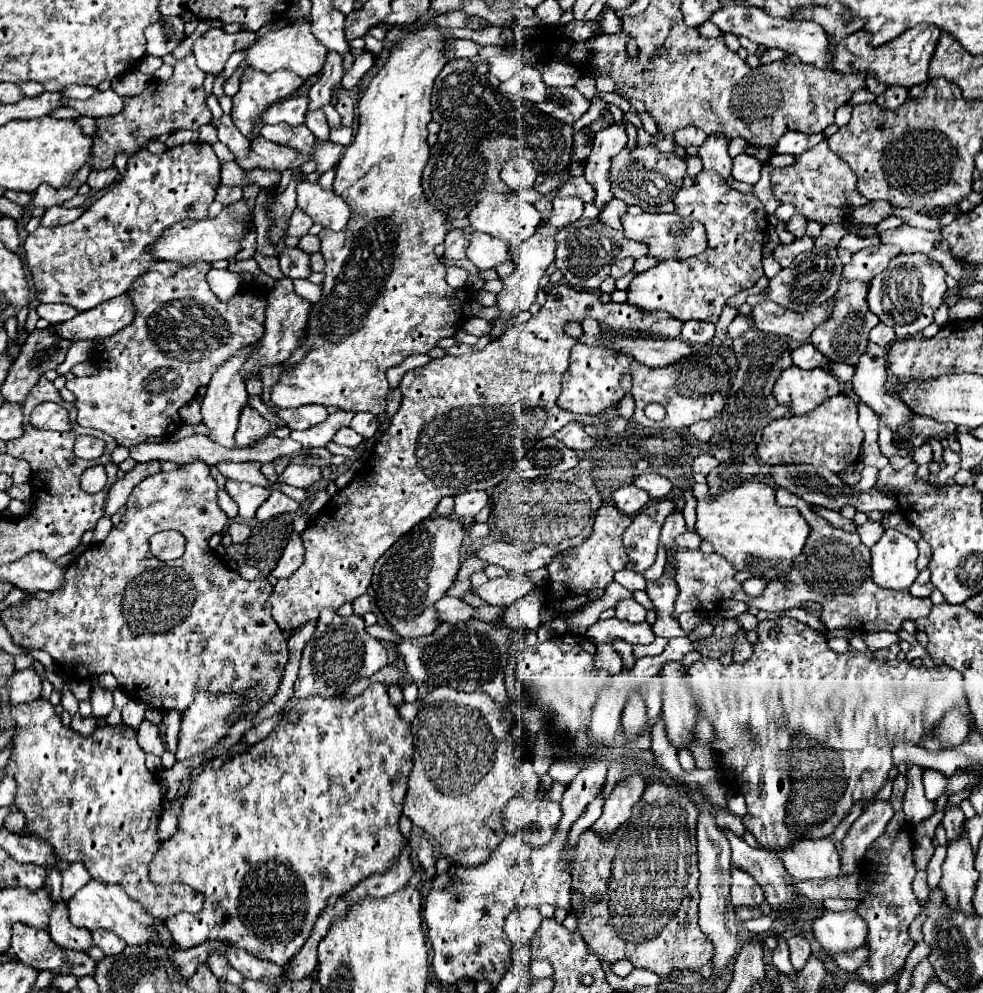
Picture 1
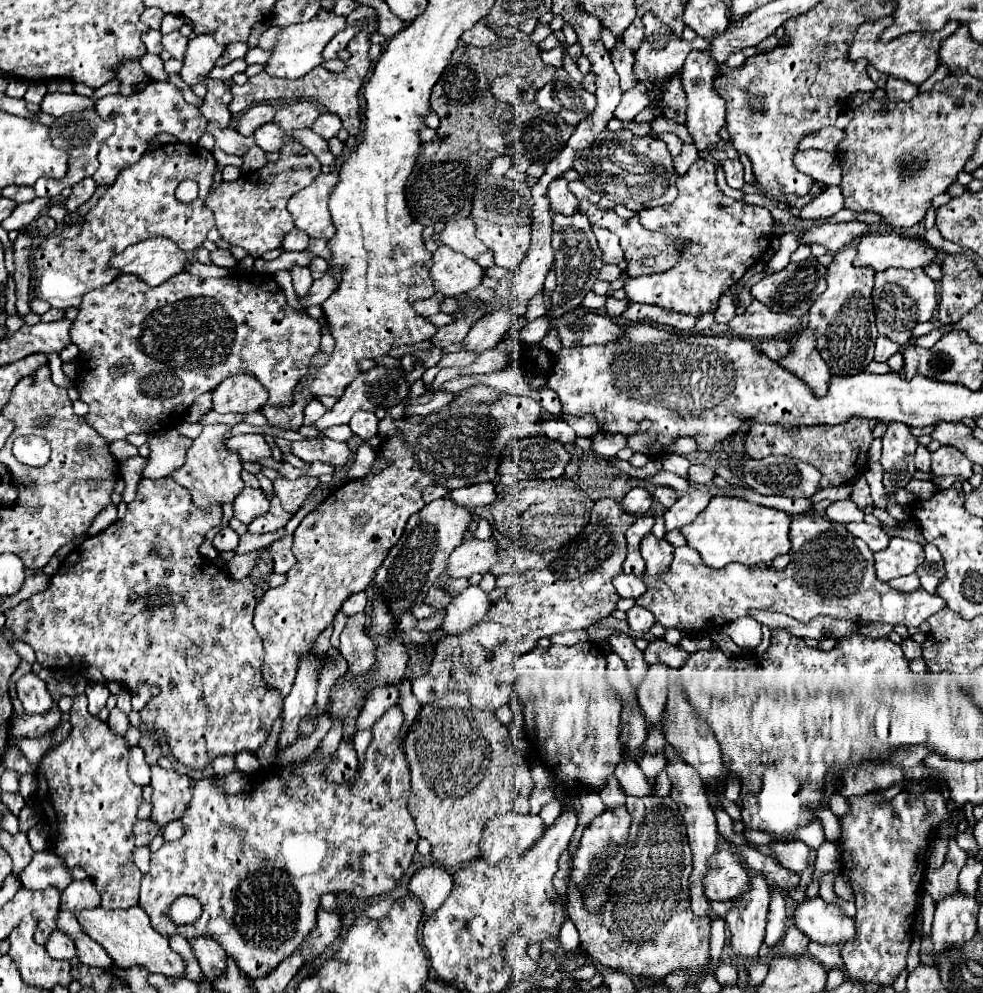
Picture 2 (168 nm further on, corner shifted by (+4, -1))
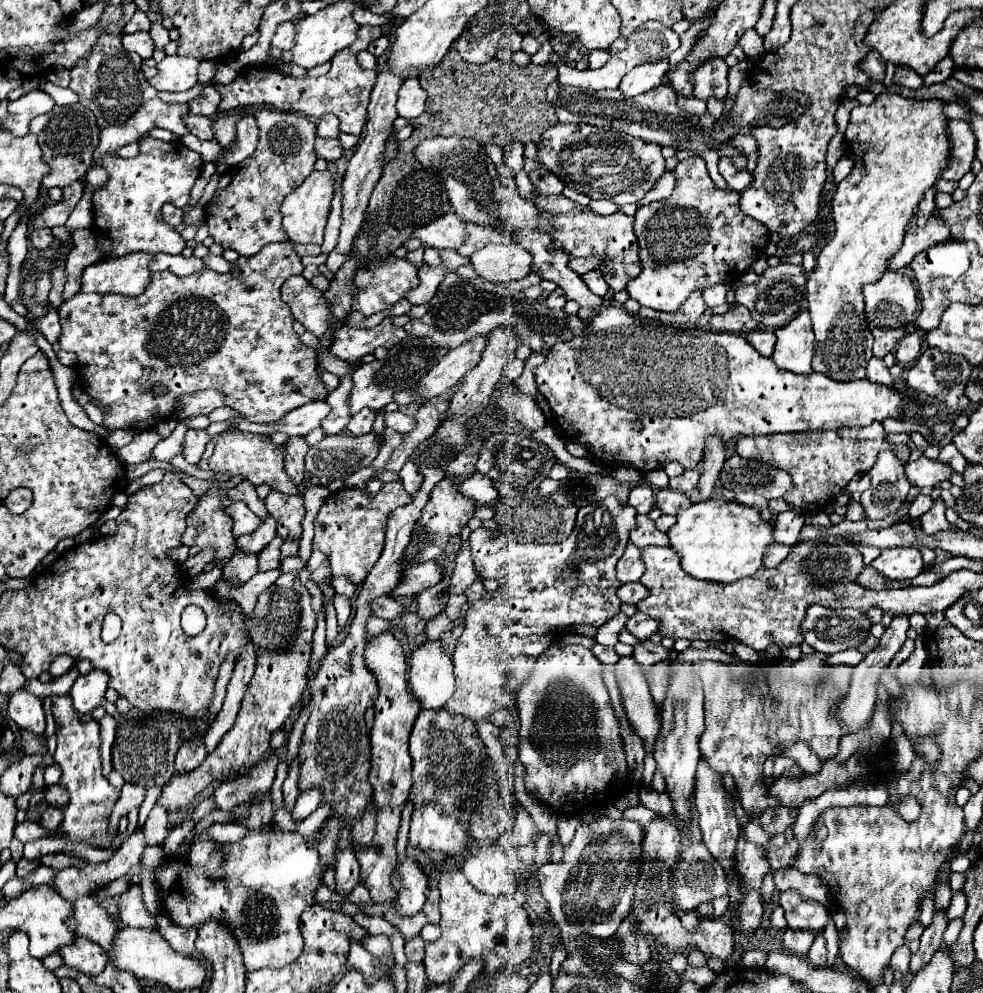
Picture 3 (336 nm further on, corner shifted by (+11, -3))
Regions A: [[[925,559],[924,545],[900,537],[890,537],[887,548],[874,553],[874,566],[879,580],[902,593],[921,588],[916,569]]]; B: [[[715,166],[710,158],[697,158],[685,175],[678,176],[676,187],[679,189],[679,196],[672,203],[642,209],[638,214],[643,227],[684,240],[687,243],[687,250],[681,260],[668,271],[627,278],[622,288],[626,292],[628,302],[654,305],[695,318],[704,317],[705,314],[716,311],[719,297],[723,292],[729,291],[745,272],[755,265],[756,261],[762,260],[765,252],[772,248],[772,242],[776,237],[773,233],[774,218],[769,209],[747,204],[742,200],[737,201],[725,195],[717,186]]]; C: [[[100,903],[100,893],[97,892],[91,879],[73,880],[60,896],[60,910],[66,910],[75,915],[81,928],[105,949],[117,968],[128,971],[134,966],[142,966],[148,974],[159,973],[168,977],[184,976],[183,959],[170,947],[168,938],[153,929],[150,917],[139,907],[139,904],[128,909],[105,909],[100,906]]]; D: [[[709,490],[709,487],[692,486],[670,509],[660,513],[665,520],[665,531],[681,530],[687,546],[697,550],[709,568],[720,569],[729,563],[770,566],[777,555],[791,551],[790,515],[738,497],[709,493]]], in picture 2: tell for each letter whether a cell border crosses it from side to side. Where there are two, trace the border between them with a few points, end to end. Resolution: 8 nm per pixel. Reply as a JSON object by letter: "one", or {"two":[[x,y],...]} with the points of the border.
{"A":{"two":[[915,573],[903,574],[887,582]]},"B":"one","C":{"two":[[99,906],[75,909],[72,912]]},"D":{"two":[[715,494],[690,522],[679,529]]}}

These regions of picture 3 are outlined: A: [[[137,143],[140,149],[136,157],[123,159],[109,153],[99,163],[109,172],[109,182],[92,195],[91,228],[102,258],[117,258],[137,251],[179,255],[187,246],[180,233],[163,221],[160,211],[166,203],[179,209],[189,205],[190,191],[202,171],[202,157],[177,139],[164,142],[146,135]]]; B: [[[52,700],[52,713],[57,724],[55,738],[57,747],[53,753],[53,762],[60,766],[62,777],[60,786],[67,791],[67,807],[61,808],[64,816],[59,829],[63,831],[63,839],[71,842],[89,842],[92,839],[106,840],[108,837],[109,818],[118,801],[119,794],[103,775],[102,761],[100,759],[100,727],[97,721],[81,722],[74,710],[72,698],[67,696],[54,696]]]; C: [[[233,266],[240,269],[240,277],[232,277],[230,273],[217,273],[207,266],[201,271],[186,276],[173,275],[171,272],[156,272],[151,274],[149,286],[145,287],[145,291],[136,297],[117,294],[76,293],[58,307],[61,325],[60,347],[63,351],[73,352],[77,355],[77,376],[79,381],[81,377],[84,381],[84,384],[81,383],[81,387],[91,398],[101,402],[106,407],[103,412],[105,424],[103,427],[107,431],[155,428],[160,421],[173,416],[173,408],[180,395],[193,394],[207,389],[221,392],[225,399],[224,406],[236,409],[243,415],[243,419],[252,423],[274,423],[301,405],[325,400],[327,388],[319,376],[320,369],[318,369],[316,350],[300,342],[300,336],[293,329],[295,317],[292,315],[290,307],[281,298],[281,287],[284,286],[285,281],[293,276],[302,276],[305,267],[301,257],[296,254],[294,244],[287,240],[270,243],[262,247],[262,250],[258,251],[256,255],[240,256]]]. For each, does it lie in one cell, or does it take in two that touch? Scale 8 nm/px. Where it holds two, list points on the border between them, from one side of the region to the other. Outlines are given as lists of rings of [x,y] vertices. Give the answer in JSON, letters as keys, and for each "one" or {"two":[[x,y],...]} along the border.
{"A":"one","B":"one","C":"one"}

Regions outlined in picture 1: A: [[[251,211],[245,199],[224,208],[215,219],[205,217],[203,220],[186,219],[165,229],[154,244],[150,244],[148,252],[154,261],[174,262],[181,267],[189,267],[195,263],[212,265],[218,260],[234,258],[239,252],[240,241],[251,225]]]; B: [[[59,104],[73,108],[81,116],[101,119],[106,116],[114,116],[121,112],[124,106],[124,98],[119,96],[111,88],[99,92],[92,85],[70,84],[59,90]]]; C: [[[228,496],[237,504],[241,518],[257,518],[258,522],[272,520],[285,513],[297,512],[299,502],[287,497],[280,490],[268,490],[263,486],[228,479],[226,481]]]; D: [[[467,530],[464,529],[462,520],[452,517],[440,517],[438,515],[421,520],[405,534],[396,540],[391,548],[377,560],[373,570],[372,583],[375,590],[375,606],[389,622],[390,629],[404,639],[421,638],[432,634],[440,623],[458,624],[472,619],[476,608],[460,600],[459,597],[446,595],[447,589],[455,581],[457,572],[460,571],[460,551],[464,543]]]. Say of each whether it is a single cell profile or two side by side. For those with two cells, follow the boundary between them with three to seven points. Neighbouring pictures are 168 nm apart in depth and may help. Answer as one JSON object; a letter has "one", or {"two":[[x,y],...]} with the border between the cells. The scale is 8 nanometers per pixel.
{"A":"one","B":{"two":[[97,91],[85,99],[75,99],[66,96],[61,98]]},"C":{"two":[[271,491],[256,510],[254,516]]},"D":{"two":[[445,595],[434,604],[434,609],[440,622]]}}

